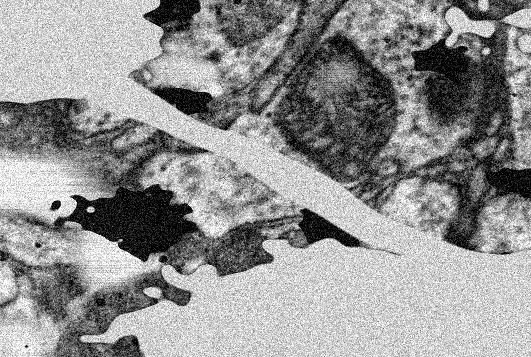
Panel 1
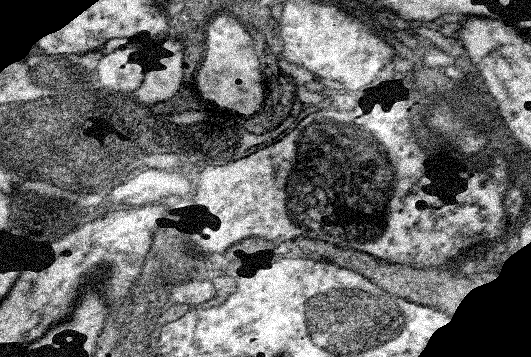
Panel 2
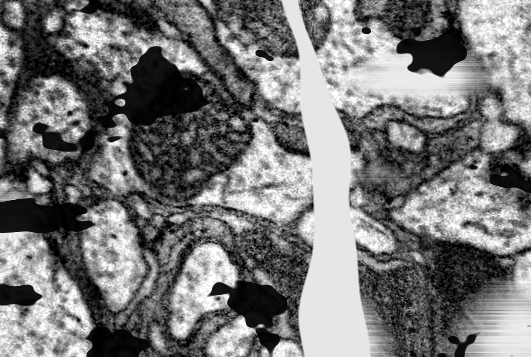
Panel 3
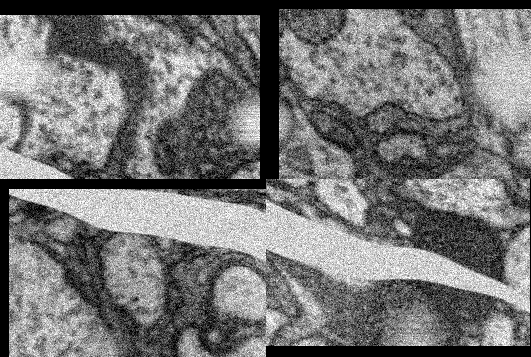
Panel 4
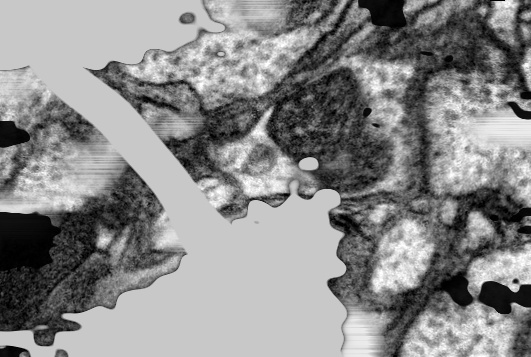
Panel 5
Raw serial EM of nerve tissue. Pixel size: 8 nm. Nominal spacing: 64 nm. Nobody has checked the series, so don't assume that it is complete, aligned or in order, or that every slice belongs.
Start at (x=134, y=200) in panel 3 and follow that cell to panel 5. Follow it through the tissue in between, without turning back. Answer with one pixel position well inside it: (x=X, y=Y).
(x=383, y=213)

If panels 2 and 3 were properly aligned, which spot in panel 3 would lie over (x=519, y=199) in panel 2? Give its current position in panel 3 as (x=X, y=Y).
(x=46, y=16)

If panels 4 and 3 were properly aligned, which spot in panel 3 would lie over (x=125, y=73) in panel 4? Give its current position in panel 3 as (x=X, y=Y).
(x=101, y=82)

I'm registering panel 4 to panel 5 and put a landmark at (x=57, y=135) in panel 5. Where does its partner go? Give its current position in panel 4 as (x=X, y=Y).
(x=479, y=160)

